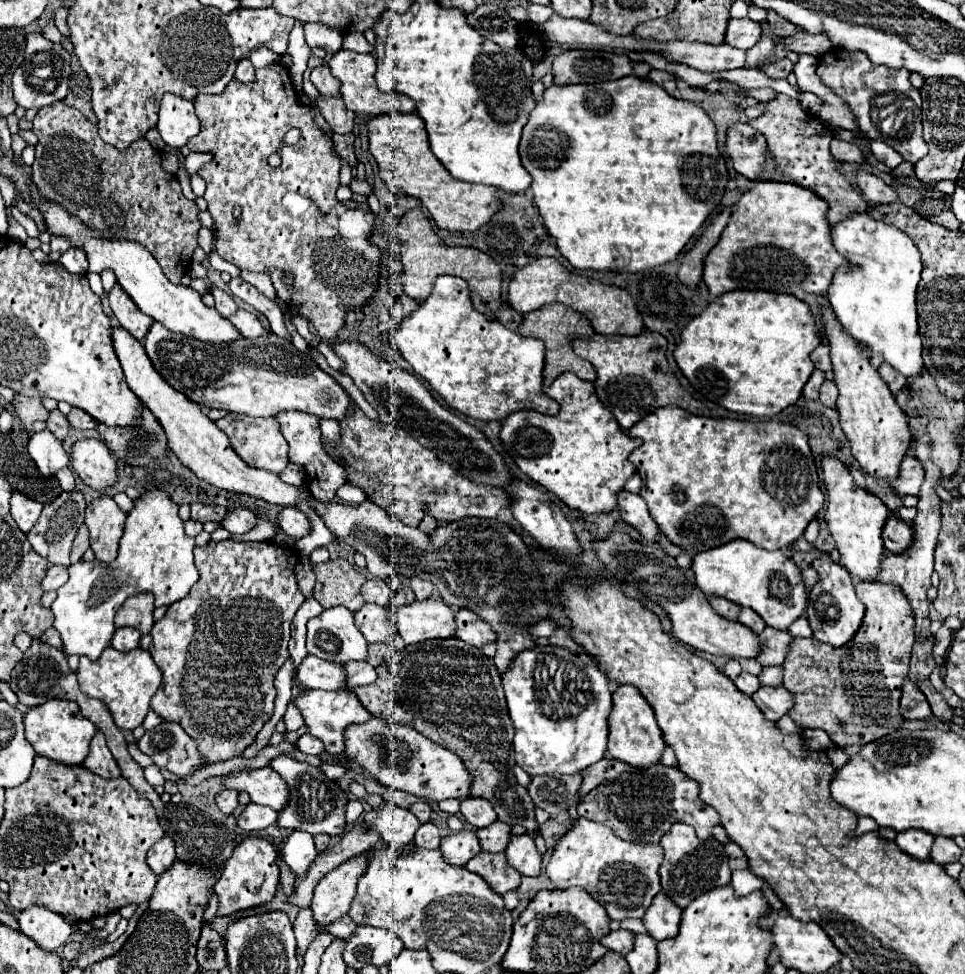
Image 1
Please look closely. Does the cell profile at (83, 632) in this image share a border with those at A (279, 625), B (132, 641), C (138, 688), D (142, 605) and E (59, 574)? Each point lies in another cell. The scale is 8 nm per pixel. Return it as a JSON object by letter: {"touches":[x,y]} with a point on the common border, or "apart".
{"A":{"touches":[194,583]},"B":{"touches":[112,636]},"C":{"touches":[97,658]},"D":{"touches":[130,596]},"E":{"touches":[67,578]}}

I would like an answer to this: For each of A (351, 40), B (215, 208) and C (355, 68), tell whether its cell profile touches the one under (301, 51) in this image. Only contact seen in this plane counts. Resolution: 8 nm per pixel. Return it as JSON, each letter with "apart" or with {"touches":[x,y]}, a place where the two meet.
{"A":"apart","B":{"touches":[292,83]},"C":"apart"}

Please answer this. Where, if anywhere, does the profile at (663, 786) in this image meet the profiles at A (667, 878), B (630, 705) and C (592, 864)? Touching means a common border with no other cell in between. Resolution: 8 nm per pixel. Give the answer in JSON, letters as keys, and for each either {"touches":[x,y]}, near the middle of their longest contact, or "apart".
{"A":{"touches":[686,824]},"B":{"touches":[633,766]},"C":{"touches":[616,834]}}

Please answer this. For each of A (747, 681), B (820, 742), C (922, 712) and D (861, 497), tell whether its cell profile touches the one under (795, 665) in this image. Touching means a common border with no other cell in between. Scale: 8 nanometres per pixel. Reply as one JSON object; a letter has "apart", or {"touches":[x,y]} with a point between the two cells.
{"A":"apart","B":{"touches":[823,731]},"C":{"touches":[899,699]},"D":{"touches":[865,580]}}

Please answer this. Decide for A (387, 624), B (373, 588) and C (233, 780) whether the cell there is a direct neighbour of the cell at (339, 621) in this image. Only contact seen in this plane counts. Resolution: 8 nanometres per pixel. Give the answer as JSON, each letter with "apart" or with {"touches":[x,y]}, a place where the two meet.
{"A":{"touches":[360,630]},"B":"apart","C":"apart"}

